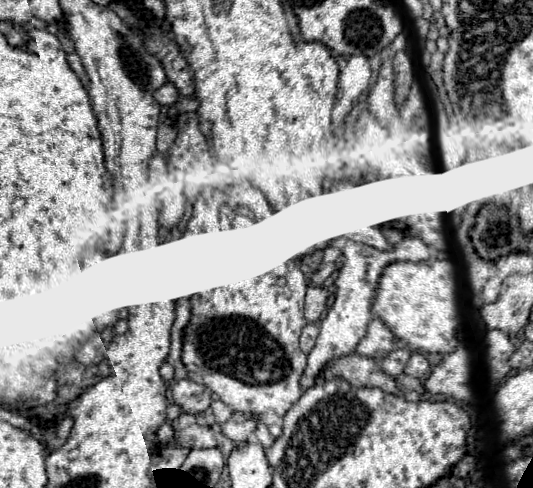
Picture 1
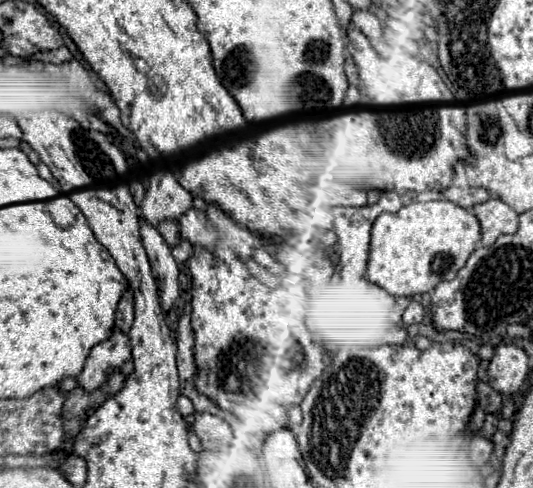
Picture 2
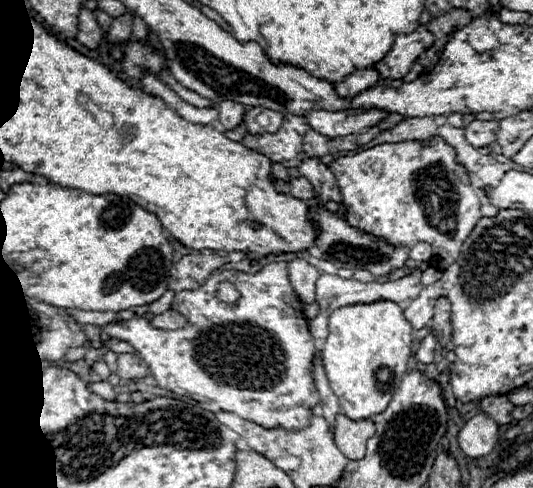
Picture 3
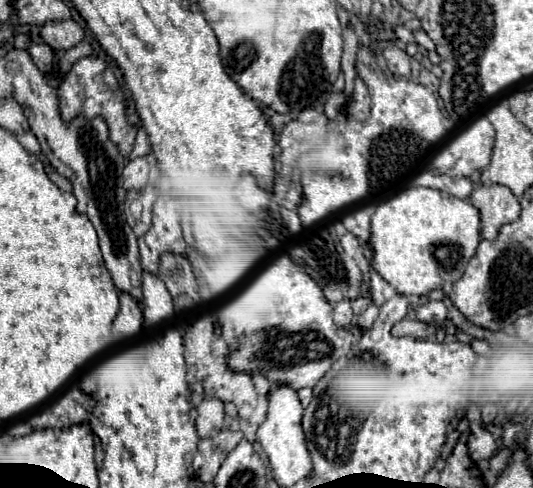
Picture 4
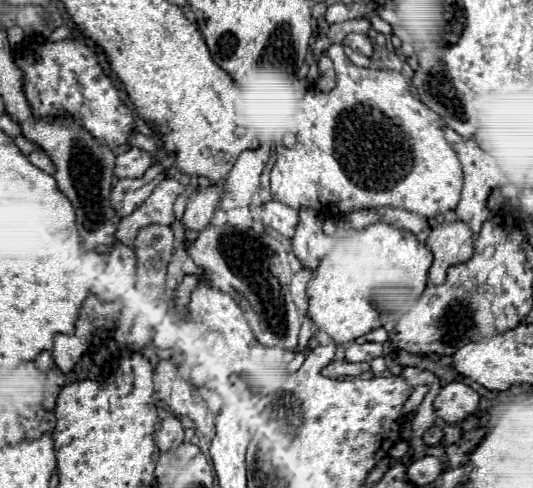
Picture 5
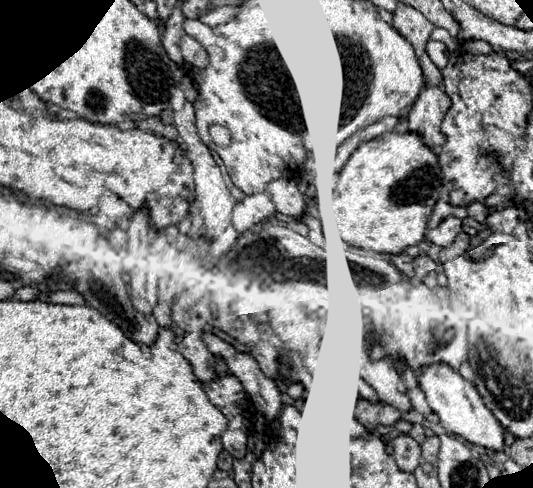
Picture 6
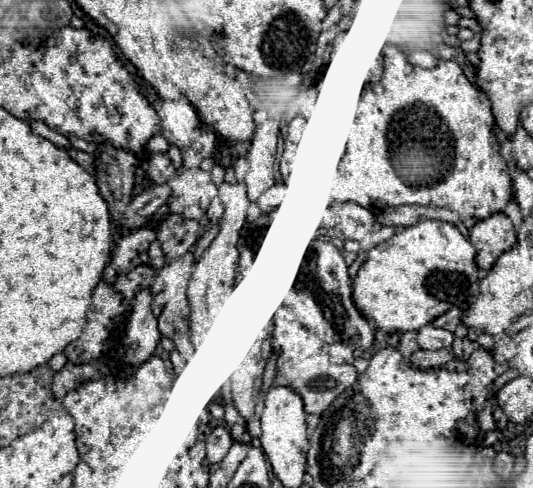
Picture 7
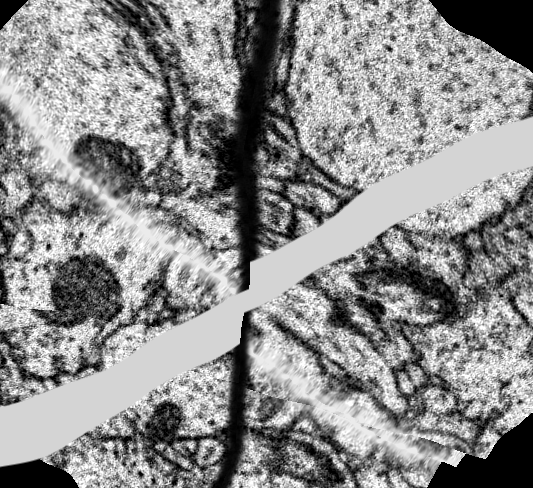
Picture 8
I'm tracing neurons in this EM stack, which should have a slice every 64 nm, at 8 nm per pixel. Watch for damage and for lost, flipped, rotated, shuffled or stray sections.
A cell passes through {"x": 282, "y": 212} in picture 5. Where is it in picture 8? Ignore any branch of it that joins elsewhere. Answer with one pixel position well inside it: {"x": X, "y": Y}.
{"x": 224, "y": 262}

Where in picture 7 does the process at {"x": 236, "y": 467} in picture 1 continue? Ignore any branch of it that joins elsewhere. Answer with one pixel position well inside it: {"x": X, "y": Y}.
{"x": 284, "y": 436}

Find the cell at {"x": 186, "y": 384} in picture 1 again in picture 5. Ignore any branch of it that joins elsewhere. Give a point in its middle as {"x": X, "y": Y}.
{"x": 171, "y": 435}

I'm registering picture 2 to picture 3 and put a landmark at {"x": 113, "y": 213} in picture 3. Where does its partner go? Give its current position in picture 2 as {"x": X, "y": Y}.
{"x": 236, "y": 65}

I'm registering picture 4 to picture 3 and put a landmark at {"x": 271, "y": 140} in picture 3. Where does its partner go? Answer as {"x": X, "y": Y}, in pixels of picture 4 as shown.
{"x": 155, "y": 215}

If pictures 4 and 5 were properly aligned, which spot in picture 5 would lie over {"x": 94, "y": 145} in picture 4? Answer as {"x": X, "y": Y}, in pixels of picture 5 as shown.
{"x": 72, "y": 131}

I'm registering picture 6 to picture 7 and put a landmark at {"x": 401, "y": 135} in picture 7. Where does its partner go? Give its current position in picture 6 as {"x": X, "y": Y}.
{"x": 262, "y": 87}

